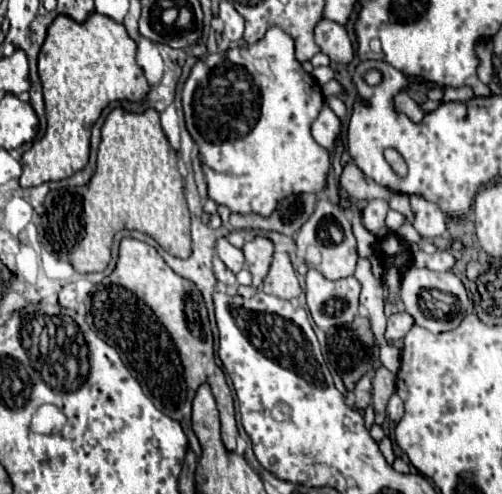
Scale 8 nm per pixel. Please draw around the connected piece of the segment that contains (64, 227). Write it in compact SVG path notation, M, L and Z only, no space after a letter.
M121 107L113 109L103 127L101 127L101 145L97 155L97 169L91 181L83 187L73 187L71 191L49 191L43 207L45 207L45 229L41 245L49 253L53 251L57 257L71 261L71 265L79 273L103 271L109 265L109 251L113 243L113 235L121 229L137 229L153 237L167 253L185 259L191 255L191 235L189 235L189 209L183 195L183 179L179 173L177 153L167 141L159 113L155 109L145 109L143 113L131 113Z

